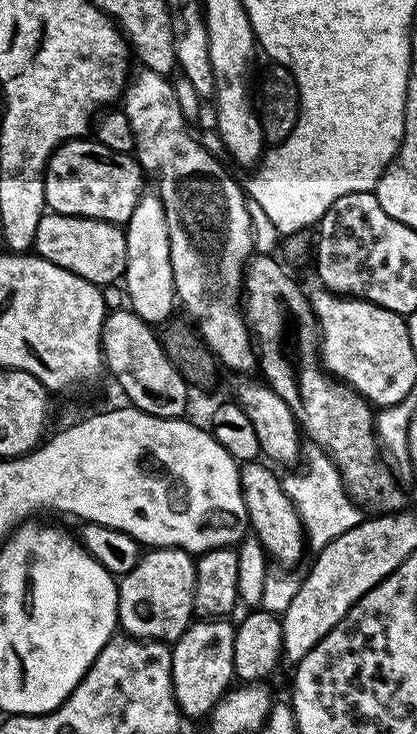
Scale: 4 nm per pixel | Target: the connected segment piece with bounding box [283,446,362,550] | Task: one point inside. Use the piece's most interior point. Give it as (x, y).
(325, 508)

